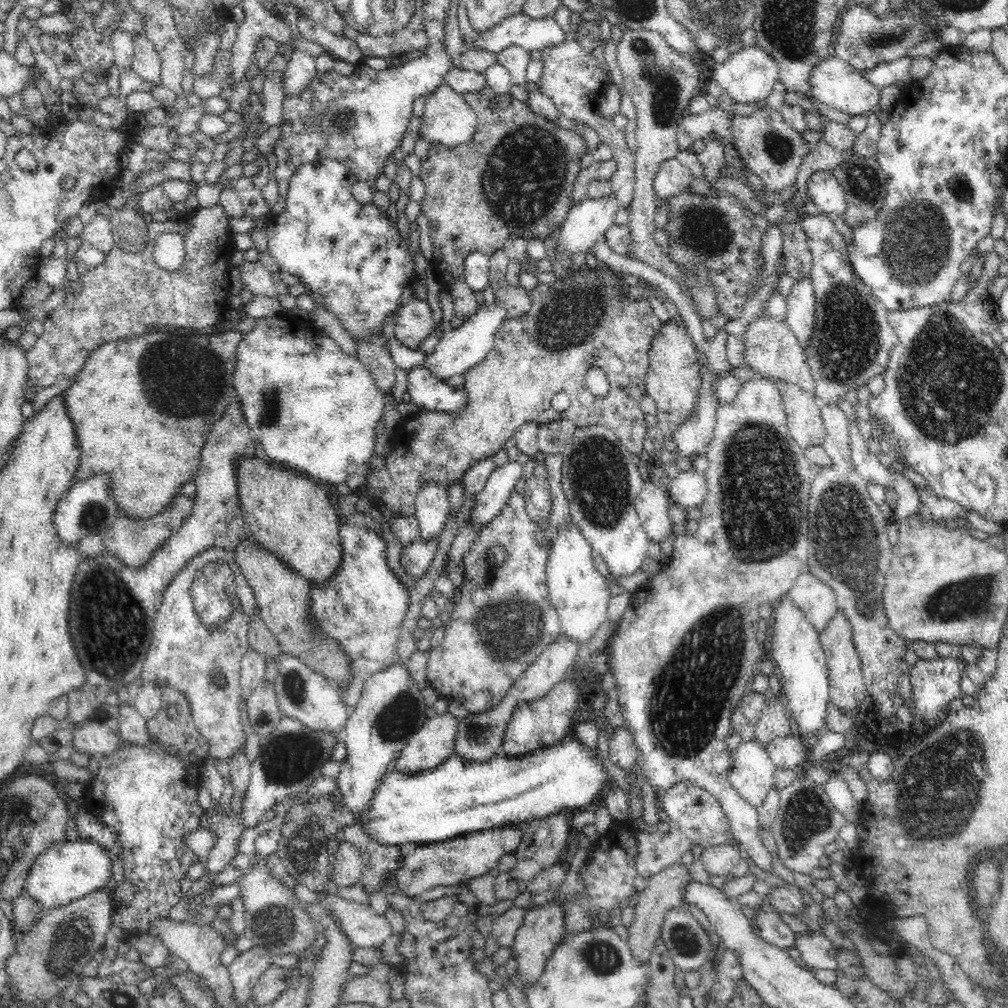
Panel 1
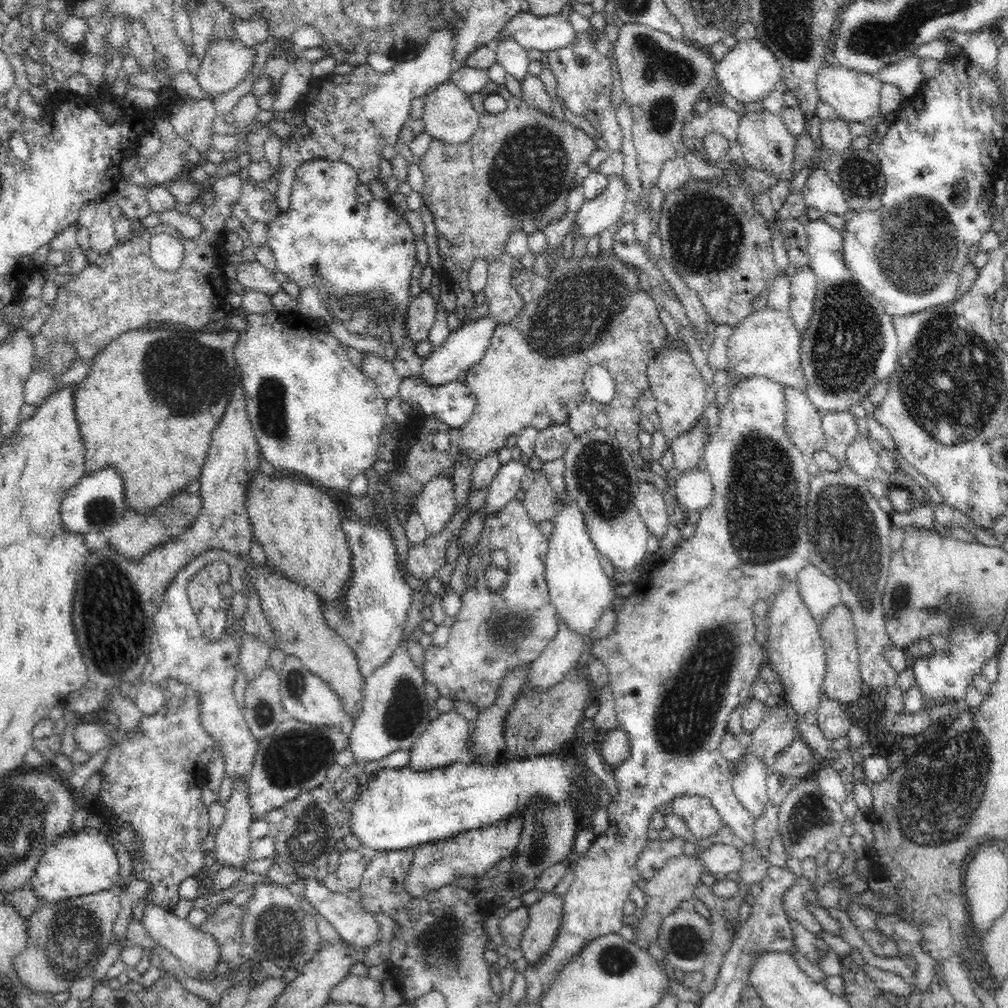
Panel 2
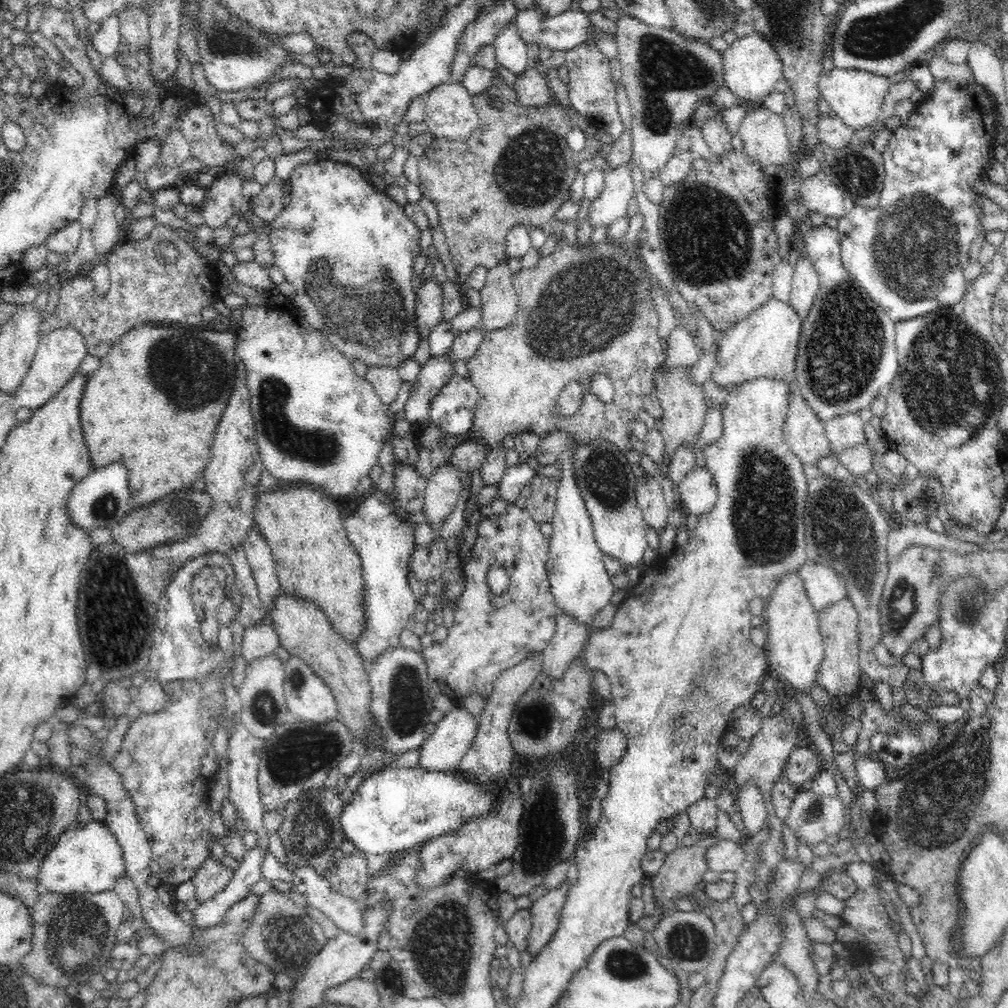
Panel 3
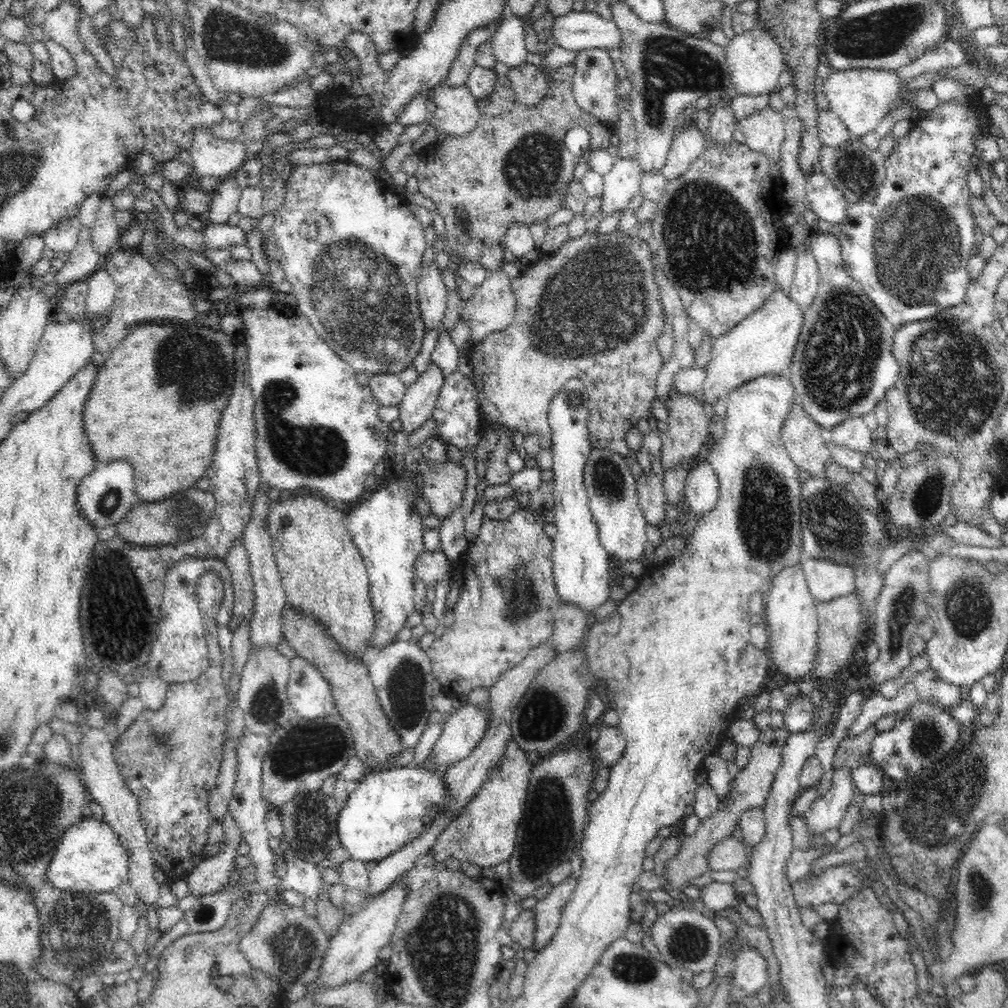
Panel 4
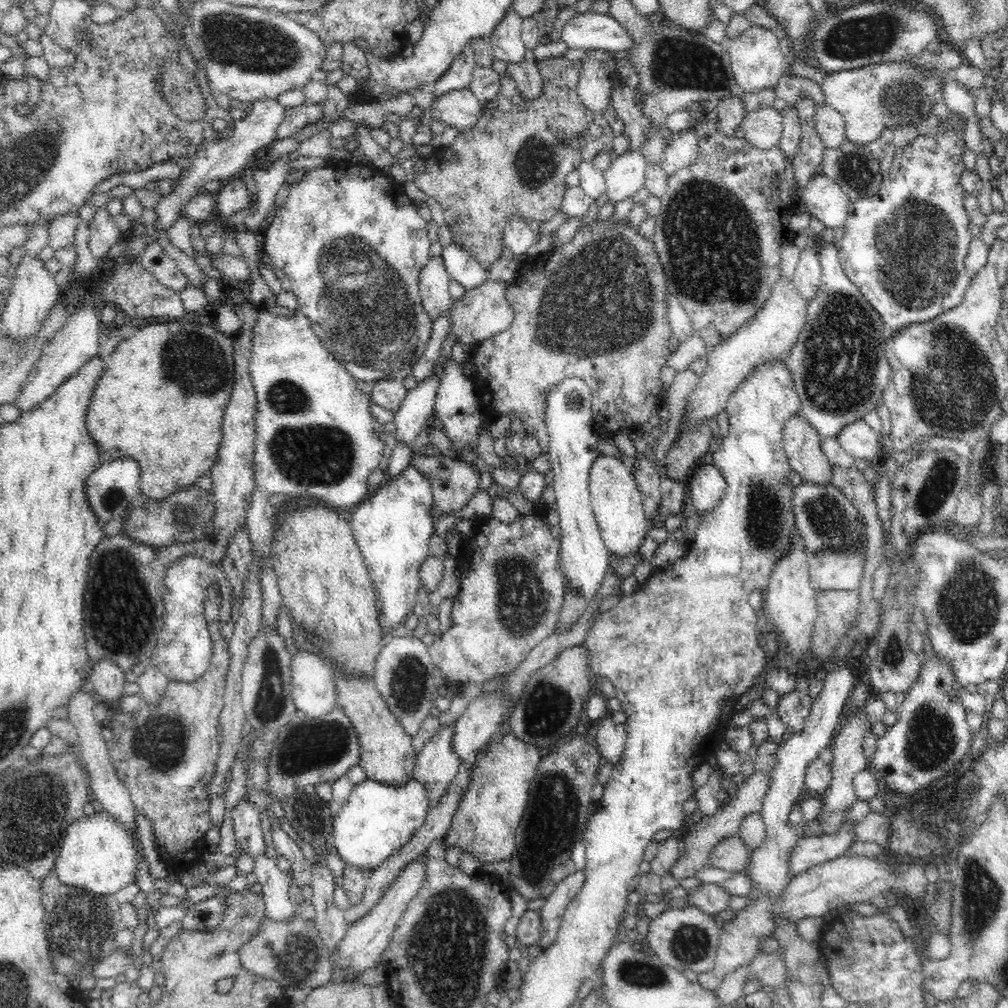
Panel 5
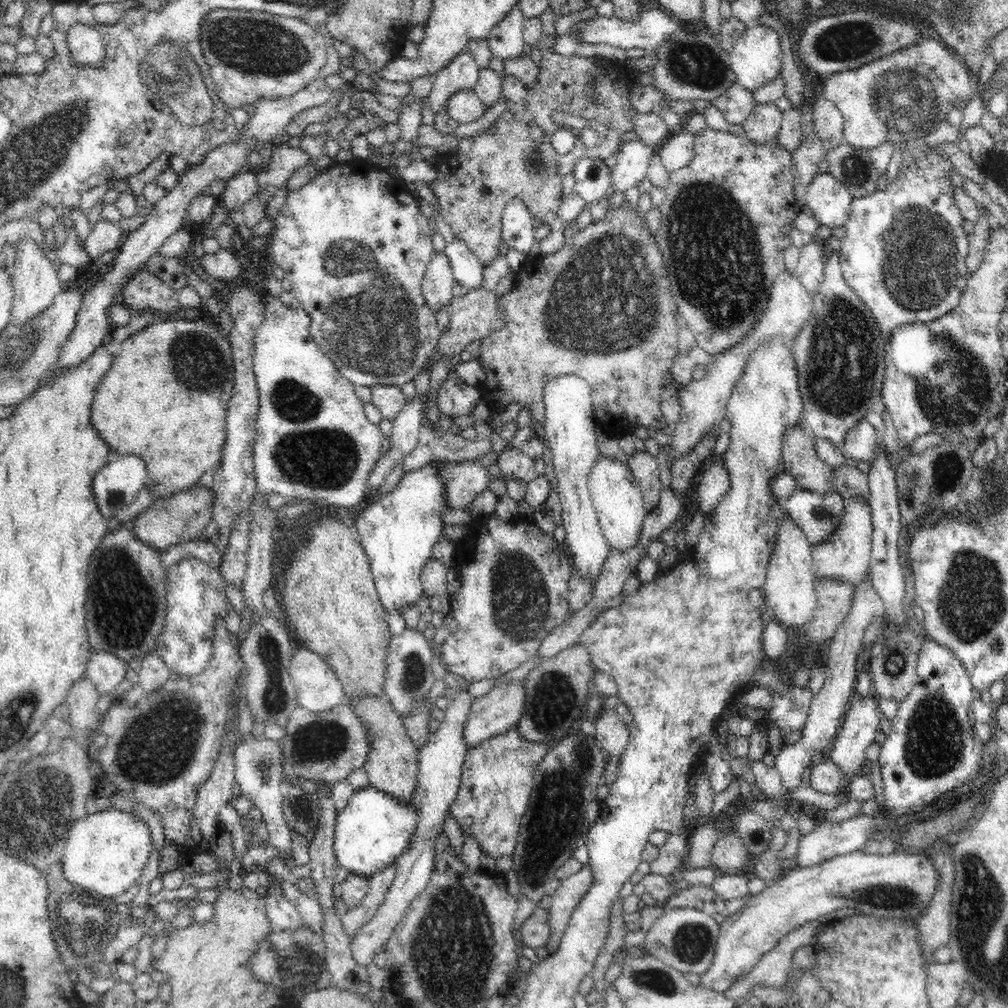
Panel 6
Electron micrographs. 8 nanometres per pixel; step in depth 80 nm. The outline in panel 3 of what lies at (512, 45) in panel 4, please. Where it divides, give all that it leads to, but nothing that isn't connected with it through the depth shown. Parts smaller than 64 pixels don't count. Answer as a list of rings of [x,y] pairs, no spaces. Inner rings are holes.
[[[513,20],[502,27],[493,42],[497,64],[516,74],[522,74],[531,65],[526,55],[526,43],[519,37]]]

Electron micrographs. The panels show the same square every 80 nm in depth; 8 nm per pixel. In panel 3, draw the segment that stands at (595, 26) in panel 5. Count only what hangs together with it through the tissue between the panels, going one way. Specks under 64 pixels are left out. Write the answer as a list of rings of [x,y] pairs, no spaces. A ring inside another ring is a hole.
[[[534,8],[521,10],[513,18],[519,37],[526,44],[537,44],[550,50],[569,51],[585,45],[590,39],[596,44],[596,31],[588,12],[571,9],[558,16],[545,17]]]

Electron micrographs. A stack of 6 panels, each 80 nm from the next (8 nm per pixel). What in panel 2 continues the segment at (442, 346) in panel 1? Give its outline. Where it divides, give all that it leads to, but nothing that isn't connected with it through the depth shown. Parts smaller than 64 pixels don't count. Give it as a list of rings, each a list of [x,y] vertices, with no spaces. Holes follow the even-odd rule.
[[[478,317],[474,320],[464,322],[459,329],[451,331],[446,341],[433,349],[433,351],[423,360],[421,364],[420,377],[424,379],[424,383],[432,386],[440,386],[447,382],[457,379],[460,372],[465,371],[472,364],[480,362],[480,358],[484,356],[484,352],[490,346],[490,338],[494,334],[496,321],[492,317]]]

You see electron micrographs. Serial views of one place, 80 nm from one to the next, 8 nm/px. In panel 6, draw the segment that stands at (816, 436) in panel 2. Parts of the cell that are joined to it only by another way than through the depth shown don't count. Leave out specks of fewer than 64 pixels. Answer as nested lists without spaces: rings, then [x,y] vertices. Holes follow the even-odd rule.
[[[788,427],[783,436],[782,458],[784,471],[794,476],[796,488],[823,495],[834,491],[833,468],[818,457],[815,440],[808,429]]]

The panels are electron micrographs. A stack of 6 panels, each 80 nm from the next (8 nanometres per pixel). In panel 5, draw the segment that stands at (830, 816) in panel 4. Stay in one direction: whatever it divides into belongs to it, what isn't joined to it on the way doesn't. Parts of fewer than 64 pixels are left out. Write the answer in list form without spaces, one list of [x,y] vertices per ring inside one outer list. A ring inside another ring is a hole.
[[[864,704],[860,709],[854,710],[851,718],[846,720],[846,722],[842,722],[842,726],[833,738],[833,743],[831,744],[833,759],[830,764],[833,778],[830,788],[822,796],[823,801],[820,813],[815,818],[819,823],[822,823],[822,820],[826,820],[828,811],[845,810],[853,802],[859,800],[854,789],[853,779],[861,770],[864,770],[868,766],[868,756],[862,751],[862,739],[864,734],[872,732],[872,723],[866,719],[866,705]]]

